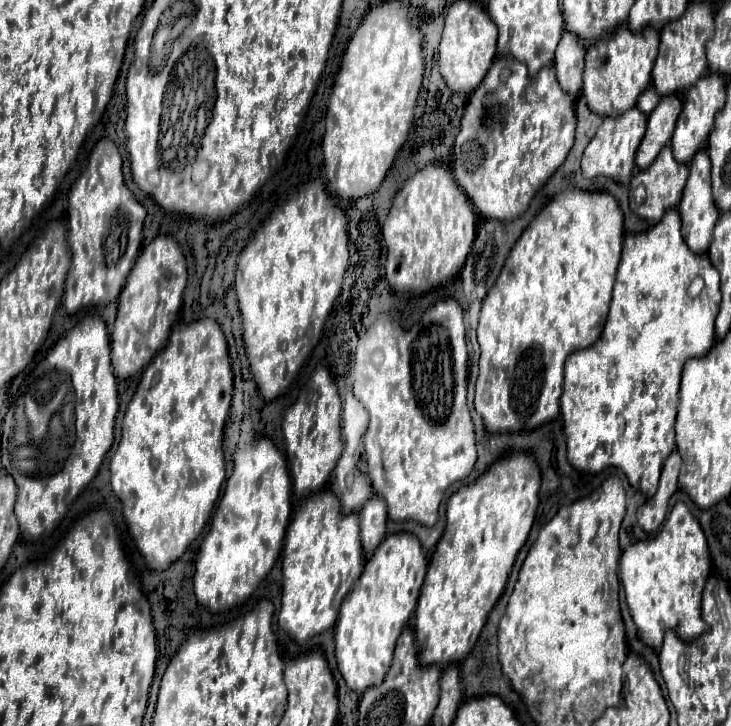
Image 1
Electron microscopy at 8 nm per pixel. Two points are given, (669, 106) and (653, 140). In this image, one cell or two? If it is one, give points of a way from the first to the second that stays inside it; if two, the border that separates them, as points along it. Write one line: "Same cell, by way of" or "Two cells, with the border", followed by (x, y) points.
Same cell, by way of (653, 138)

